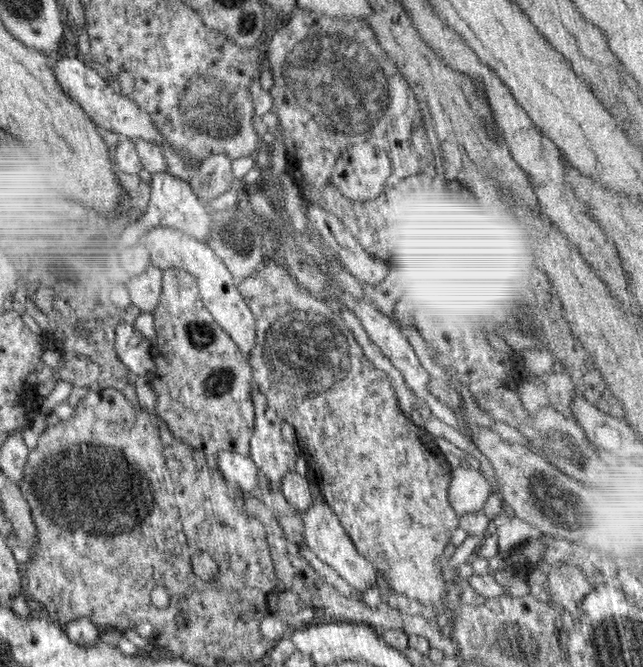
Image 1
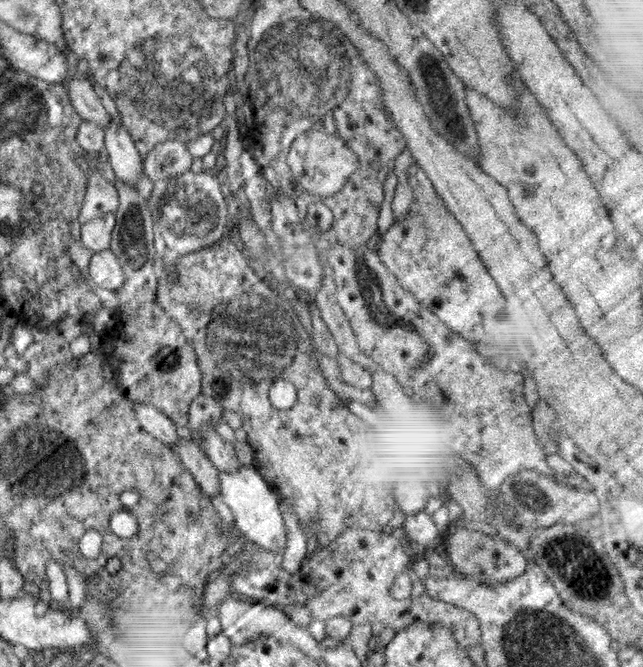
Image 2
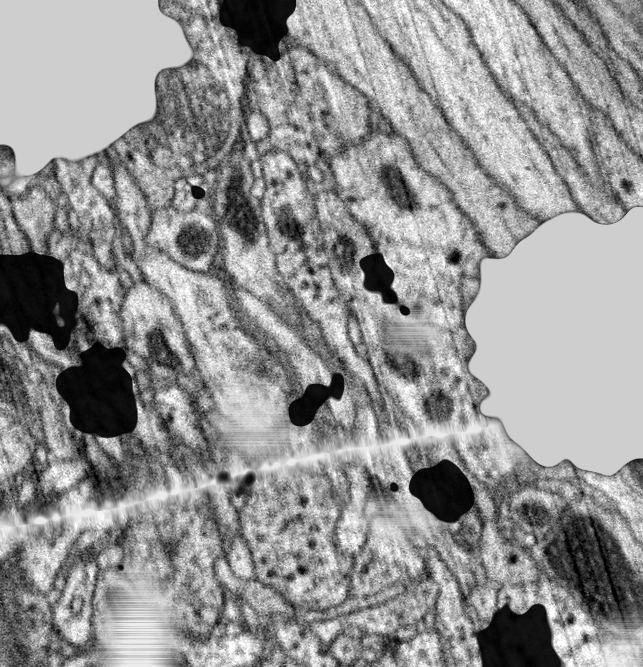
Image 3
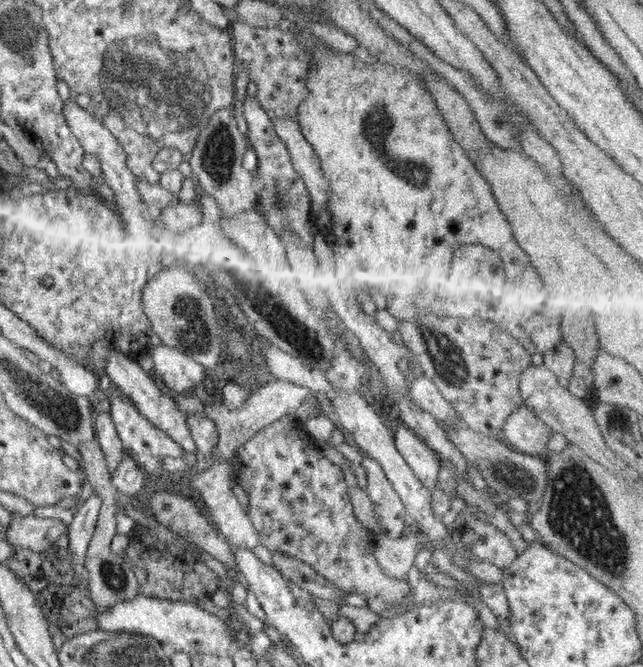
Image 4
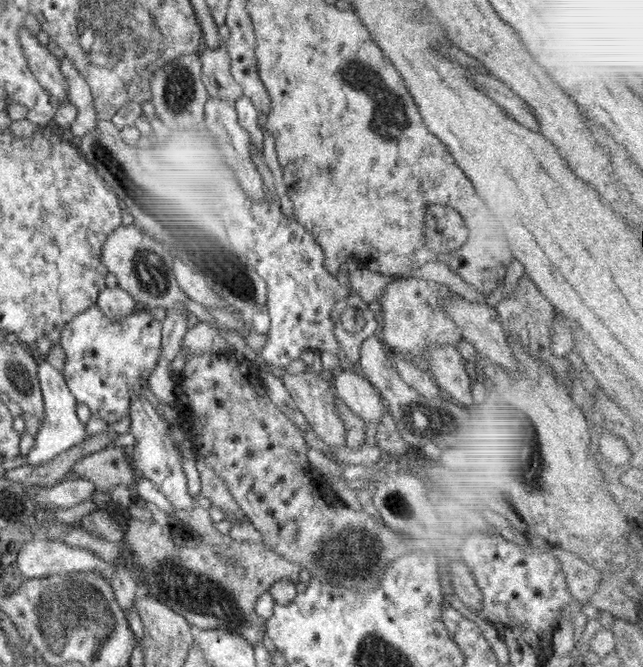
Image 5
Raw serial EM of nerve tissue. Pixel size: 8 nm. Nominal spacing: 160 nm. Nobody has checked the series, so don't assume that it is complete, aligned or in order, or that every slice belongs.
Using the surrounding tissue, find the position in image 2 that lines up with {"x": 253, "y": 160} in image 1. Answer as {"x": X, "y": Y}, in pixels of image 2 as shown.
{"x": 213, "y": 142}

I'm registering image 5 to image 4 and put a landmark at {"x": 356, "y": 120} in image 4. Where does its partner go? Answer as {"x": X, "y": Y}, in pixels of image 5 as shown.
{"x": 323, "y": 76}

